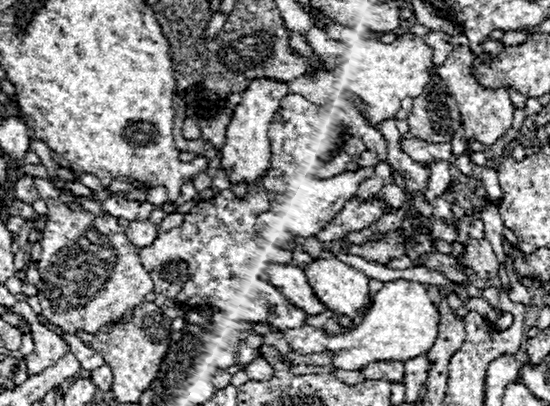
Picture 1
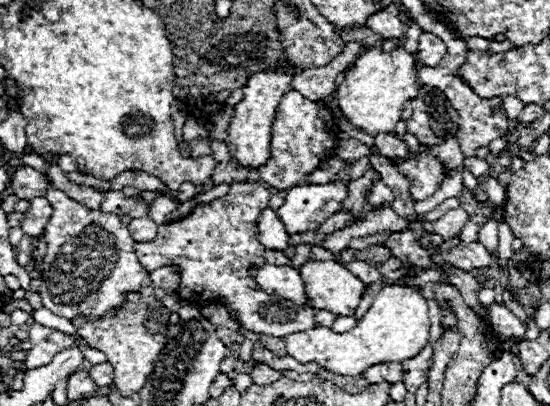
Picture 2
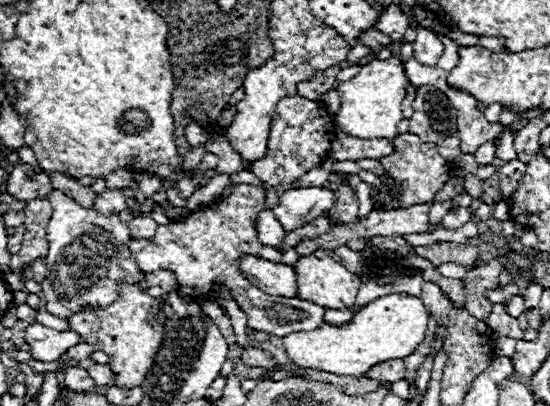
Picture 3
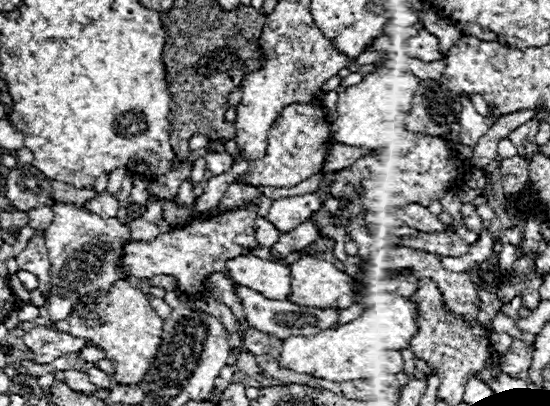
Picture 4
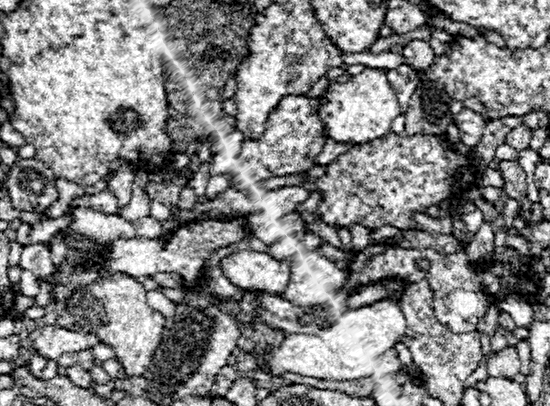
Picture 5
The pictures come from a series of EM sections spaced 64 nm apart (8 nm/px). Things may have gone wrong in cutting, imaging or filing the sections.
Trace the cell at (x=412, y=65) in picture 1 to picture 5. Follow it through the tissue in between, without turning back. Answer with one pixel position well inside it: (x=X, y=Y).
(x=363, y=109)

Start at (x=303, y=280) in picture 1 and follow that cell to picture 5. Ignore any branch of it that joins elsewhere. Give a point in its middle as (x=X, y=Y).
(x=259, y=271)

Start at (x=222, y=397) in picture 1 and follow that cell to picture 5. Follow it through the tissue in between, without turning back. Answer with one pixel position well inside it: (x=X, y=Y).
(x=243, y=394)

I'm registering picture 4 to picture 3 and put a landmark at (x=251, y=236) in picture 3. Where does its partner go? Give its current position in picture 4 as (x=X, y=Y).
(x=251, y=241)

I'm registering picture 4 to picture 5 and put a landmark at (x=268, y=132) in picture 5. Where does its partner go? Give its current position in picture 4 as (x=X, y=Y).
(x=271, y=141)

